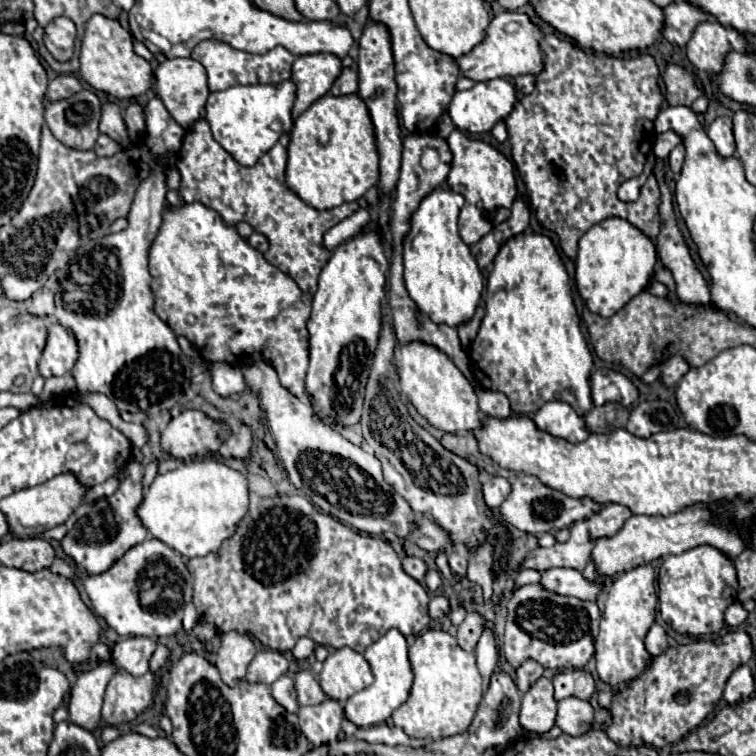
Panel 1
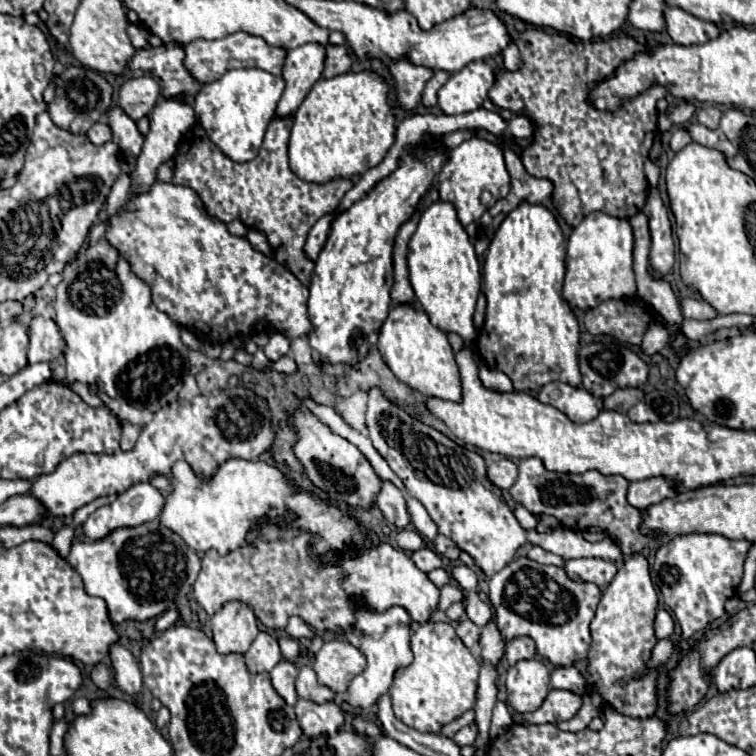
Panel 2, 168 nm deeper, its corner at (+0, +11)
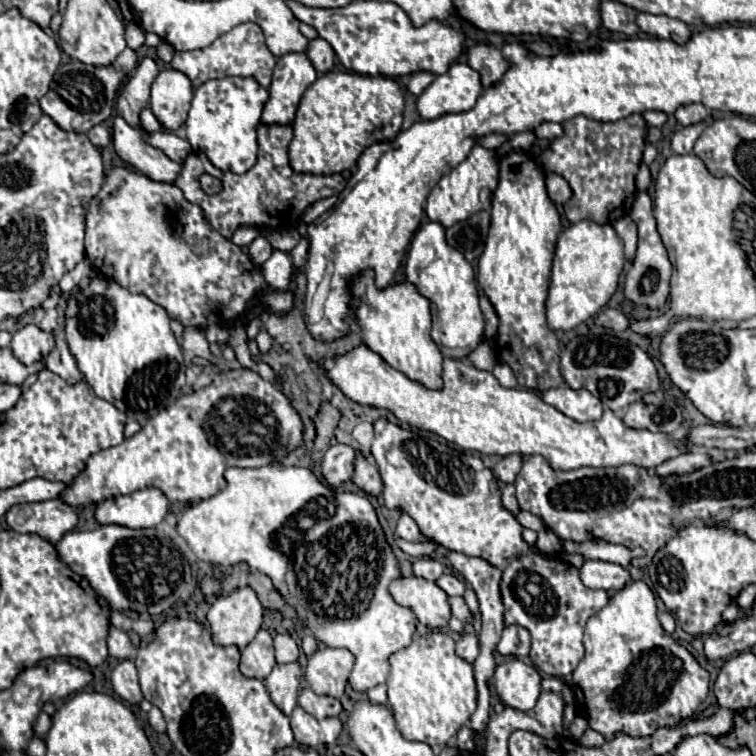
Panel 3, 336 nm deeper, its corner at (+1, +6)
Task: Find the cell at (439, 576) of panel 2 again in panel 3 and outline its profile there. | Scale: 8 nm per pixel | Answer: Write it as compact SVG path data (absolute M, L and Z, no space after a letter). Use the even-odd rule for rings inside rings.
M442 574L436 584L448 594L448 596L464 596L466 584L462 580L458 580L454 574Z

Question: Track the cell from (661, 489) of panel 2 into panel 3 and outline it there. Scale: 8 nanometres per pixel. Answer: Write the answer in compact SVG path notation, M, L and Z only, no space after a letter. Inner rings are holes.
M686 452L678 454L678 458L670 458L670 462L662 462L662 466L656 466L656 474L688 474L702 466L710 464L710 456L704 452Z

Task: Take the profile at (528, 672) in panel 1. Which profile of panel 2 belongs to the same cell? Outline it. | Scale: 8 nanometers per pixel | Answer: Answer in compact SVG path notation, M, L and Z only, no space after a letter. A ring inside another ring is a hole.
M519 637L515 641L507 641L505 649L507 649L509 665L515 665L519 661L527 661L527 659L535 657L535 643L531 641L531 637Z

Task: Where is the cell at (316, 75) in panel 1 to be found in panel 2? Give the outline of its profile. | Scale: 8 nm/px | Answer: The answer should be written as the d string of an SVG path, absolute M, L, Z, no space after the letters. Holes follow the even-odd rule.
M305 43L291 49L285 59L283 79L287 83L283 97L277 105L279 117L291 117L303 103L311 87L321 79L325 65L325 45Z

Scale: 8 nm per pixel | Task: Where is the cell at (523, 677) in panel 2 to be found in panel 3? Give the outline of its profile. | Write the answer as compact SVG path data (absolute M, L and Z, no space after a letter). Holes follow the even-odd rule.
M510 658L496 666L492 682L506 706L516 710L532 710L540 696L540 674L534 666L518 658Z

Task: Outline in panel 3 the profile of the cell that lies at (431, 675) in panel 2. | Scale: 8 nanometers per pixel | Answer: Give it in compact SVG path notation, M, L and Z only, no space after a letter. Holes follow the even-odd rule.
M438 630L416 638L408 648L390 656L388 702L394 712L400 734L412 742L424 742L432 748L446 746L458 730L468 724L476 710L476 682L472 664L456 656L454 640Z

